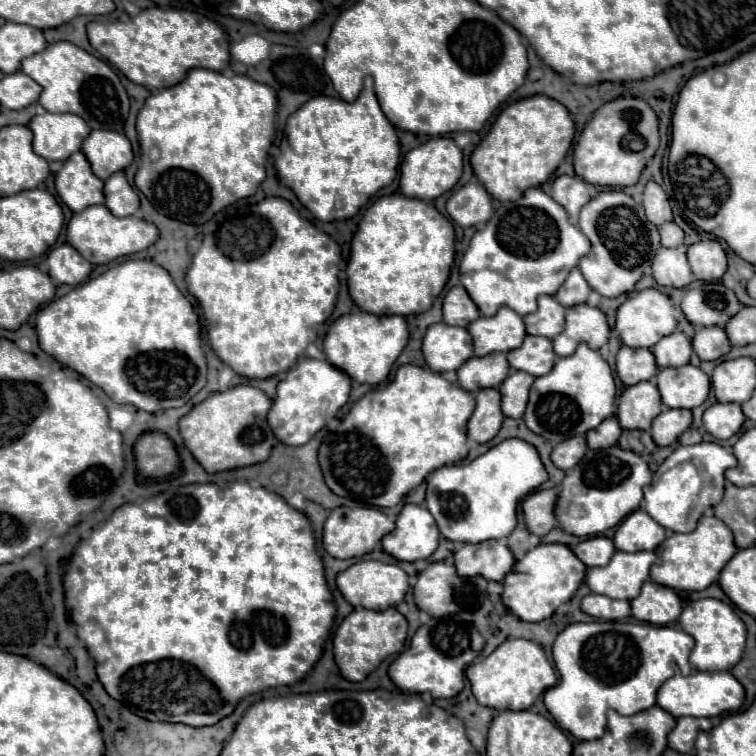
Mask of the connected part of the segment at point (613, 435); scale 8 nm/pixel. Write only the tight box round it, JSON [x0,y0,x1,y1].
[588,417,622,449]

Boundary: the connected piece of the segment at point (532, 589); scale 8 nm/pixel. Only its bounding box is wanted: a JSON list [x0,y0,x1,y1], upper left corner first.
[504,543,586,621]

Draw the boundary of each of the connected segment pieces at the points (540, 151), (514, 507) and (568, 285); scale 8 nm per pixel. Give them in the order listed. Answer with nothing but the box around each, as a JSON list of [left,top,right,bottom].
[[470,95,574,201],[426,439,548,543],[554,269,590,307]]

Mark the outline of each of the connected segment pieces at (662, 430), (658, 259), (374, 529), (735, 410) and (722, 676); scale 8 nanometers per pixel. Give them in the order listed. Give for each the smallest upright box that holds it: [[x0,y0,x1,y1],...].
[[652,409,692,445],[652,245,694,287],[324,507,394,559],[704,403,744,439],[656,671,744,717]]

